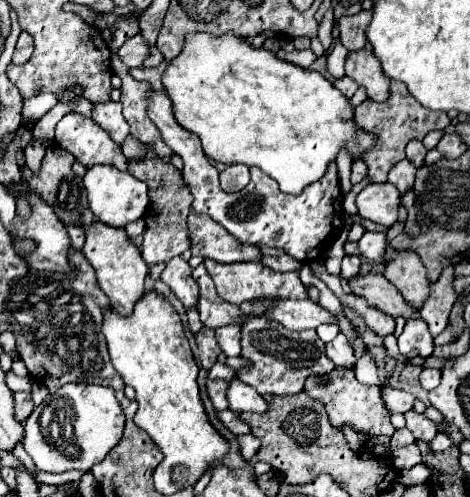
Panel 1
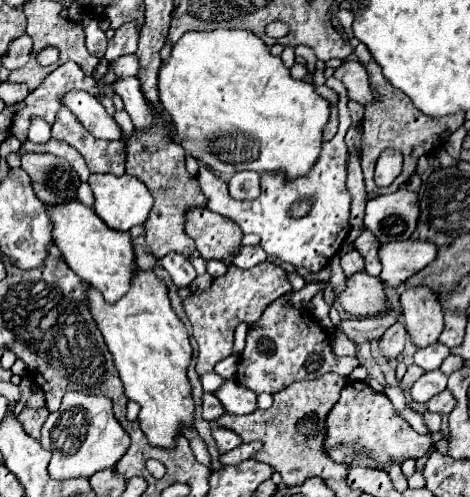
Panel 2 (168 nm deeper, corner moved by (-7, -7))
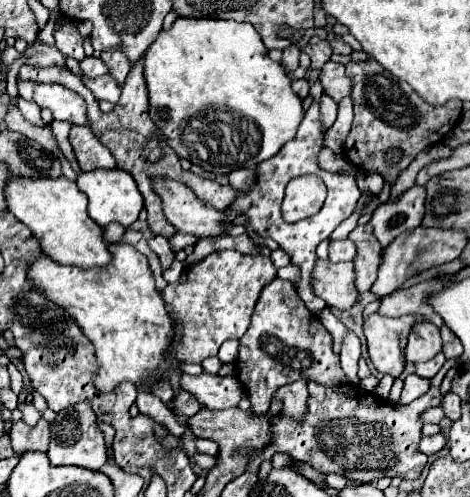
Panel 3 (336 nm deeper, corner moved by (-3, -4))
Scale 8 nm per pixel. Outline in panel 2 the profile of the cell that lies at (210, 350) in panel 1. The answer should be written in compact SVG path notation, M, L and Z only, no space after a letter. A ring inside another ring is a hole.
M260 262L248 270L240 270L236 266L230 266L224 276L212 280L210 290L192 292L188 298L184 298L182 304L184 304L186 316L192 324L194 338L198 342L196 372L198 374L212 372L216 362L220 362L222 358L232 354L234 328L240 322L254 324L272 300L276 300L278 296L288 294L288 292L292 292L292 286L286 280L286 272L280 266L272 268L270 262Z

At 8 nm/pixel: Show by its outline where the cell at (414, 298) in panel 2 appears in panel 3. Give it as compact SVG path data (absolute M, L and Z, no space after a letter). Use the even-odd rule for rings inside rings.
M416 321L416 325L412 325L412 333L408 335L406 361L410 361L410 363L428 361L440 349L442 349L440 329L436 325L432 325L430 321Z

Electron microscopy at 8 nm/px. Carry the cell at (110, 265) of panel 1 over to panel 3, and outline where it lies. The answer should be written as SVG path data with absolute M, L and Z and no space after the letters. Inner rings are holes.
M66 177L58 179L12 179L6 187L8 211L28 225L34 237L40 241L46 255L60 265L76 265L82 269L104 267L112 263L104 229L90 219L86 211L86 193L82 193L74 181Z

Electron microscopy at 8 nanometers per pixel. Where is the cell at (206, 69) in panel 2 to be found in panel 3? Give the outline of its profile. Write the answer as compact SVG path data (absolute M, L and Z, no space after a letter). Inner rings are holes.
M186 17L176 19L172 29L170 31L160 31L158 39L148 47L146 57L144 57L144 77L146 77L146 85L148 85L148 97L150 97L150 117L156 123L156 127L160 127L164 131L164 135L168 137L170 147L178 153L178 157L184 157L184 159L192 161L194 165L200 165L202 169L206 169L210 173L228 175L228 173L232 173L240 167L254 169L258 163L272 159L288 141L292 141L296 137L298 125L306 115L306 111L302 109L302 99L292 91L290 79L284 73L282 65L268 57L268 49L264 47L260 35L248 23L222 21L222 19L186 19Z

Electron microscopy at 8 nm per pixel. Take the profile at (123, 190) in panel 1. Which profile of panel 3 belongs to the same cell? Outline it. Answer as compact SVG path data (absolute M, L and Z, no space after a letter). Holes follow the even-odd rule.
M122 169L88 171L88 173L80 173L76 183L78 183L80 191L84 191L88 195L88 213L90 213L90 217L102 227L106 227L114 221L124 225L124 227L130 227L138 219L138 215L144 207L142 195L140 195L136 183L134 183L134 179L128 171L122 171Z

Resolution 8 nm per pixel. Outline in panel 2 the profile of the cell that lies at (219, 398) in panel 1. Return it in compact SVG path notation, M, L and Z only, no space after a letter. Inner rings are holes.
M206 392L202 396L202 418L208 420L208 422L212 422L212 420L220 418L222 414L224 414L224 408L220 408L216 396L212 396L210 392Z

